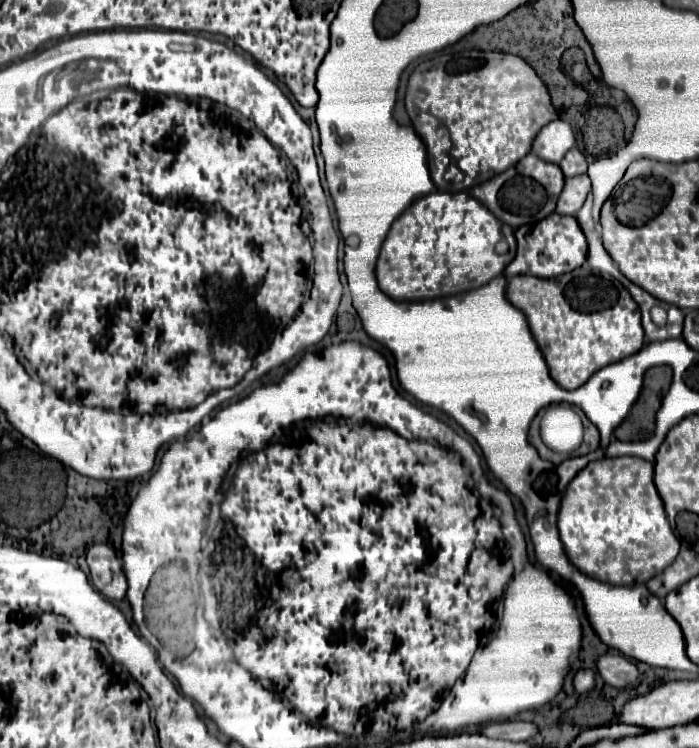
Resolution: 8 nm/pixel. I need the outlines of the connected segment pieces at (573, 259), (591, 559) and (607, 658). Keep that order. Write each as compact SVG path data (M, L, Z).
M550 214L548 218L540 220L536 226L522 226L516 230L518 240L518 252L516 258L508 264L504 270L506 278L518 276L518 274L530 274L538 278L558 278L566 272L572 272L574 268L580 268L586 260L586 238L572 216L560 216Z
M620 456L620 458L602 458L590 462L582 468L576 478L568 484L562 504L562 544L568 560L586 576L594 576L596 580L608 584L646 584L652 576L660 574L670 562L678 556L680 544L674 536L668 518L664 514L664 506L660 494L654 486L652 462Z
M604 654L596 658L596 670L606 684L616 688L632 684L638 678L638 668L622 654Z

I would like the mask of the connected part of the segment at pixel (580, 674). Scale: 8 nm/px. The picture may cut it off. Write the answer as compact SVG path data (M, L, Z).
M578 670L574 674L574 690L578 694L586 694L588 690L592 690L594 688L594 676L596 676L594 670Z

